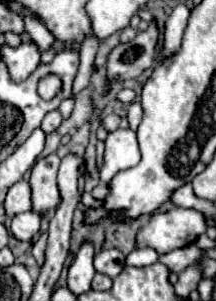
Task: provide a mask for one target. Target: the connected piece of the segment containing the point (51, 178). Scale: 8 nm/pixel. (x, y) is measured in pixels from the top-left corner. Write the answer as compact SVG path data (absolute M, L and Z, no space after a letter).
M47 155L39 159L31 169L31 177L29 177L31 203L33 203L31 209L41 217L61 203L61 197L57 191L59 161L61 159L57 155Z

